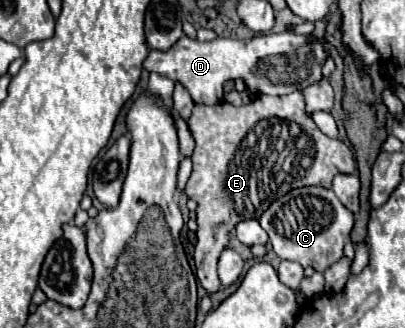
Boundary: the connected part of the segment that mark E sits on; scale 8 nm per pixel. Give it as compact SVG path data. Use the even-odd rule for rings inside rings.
M297 90L293 94L287 94L287 96L261 96L261 100L251 100L249 104L243 104L243 106L233 106L233 104L227 104L227 102L221 102L221 104L215 104L215 106L203 106L203 104L195 104L193 106L193 116L189 118L189 128L191 128L191 134L195 138L195 150L193 150L193 172L187 180L187 186L185 186L185 192L189 198L193 198L199 208L197 208L197 244L195 244L193 260L195 263L195 276L199 280L199 284L207 290L207 294L213 294L219 290L221 282L217 278L217 260L219 260L219 254L223 252L223 248L227 248L227 242L229 242L229 230L235 228L237 222L241 220L249 220L249 218L259 218L273 200L285 196L287 192L295 190L295 188L303 188L303 186L323 186L323 188L331 188L331 180L335 174L355 174L355 156L353 152L349 150L349 146L345 142L341 142L339 138L329 138L325 136L321 130L317 130L315 122L307 116L305 112L305 98L303 94Z

